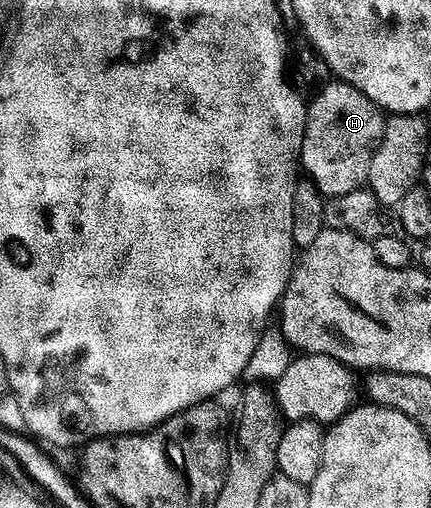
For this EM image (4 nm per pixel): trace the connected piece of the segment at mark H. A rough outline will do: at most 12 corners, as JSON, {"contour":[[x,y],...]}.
{"contour":[[328,81],[306,104],[301,170],[323,197],[357,191],[384,112]]}

